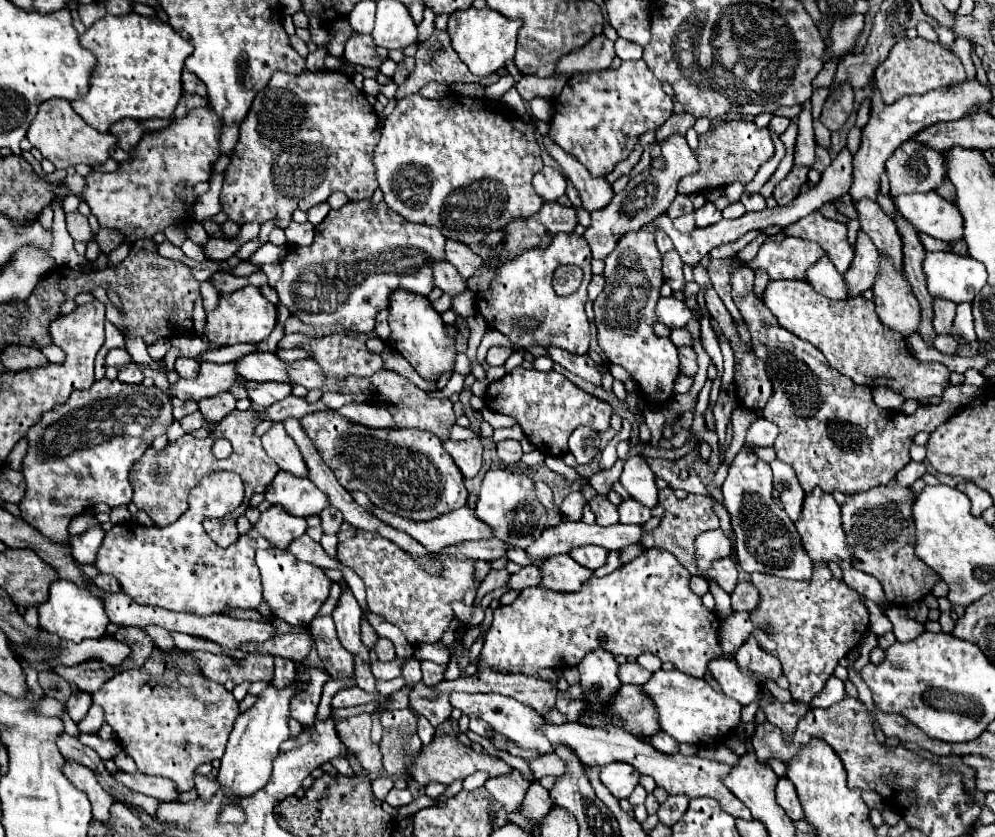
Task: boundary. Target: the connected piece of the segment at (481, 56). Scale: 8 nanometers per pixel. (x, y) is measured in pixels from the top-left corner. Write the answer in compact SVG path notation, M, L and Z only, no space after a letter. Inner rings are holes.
M467 8L463 12L453 12L449 16L447 32L451 36L451 46L459 54L459 58L469 66L475 76L489 76L499 68L505 68L505 62L515 58L517 30L521 28L521 20L507 20L503 14L491 8Z

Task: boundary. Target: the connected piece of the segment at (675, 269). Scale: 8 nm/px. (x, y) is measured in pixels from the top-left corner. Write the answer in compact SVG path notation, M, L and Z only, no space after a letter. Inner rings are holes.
M675 250L667 252L663 256L663 276L665 276L665 282L675 290L683 290L683 284L685 284L685 278L683 278L683 272L681 272L681 266L683 262L679 260L679 254Z

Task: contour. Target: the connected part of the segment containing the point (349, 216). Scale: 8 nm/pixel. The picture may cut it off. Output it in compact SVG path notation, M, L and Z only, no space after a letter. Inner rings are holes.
M369 200L349 202L341 210L331 210L327 220L315 228L315 240L309 246L289 248L285 260L281 262L283 274L275 284L281 304L285 304L293 316L303 324L311 326L333 326L339 324L345 330L357 334L369 334L375 330L377 312L389 308L389 298L395 290L405 288L407 292L429 296L435 288L433 284L433 266L435 262L445 260L443 252L445 236L431 226L419 226L403 220L397 212L391 212L385 204L379 210L371 210Z

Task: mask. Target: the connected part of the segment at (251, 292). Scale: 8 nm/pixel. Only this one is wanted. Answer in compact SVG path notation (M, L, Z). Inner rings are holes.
M247 286L233 294L225 294L219 298L219 306L207 314L205 336L215 346L231 346L237 342L257 344L273 332L275 324L277 324L277 308L265 300L265 296L259 292L259 288ZM217 340L221 340L221 342L217 342Z

